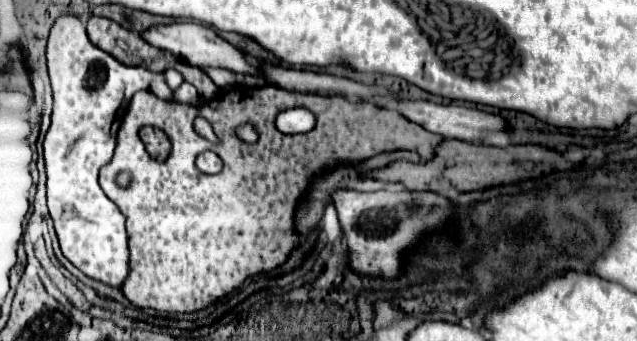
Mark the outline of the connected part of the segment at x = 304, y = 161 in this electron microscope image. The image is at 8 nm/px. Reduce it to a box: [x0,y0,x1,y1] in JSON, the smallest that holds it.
[99,87,441,313]

